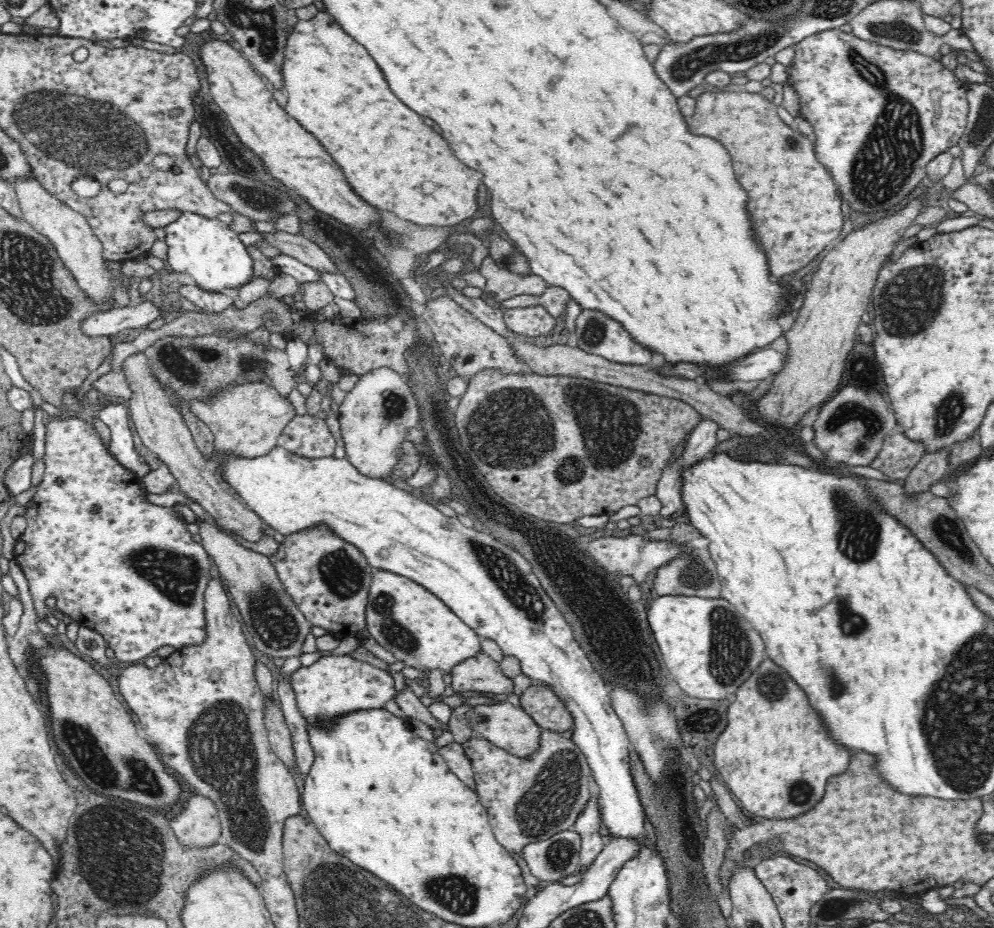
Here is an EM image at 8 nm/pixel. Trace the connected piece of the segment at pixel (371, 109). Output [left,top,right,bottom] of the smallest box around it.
[283,12,482,229]

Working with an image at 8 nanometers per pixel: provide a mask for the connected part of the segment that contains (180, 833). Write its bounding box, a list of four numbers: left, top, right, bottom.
[169,794,221,850]

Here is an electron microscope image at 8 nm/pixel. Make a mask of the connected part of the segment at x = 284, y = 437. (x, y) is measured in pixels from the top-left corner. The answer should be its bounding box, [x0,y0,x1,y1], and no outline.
[277,412,338,460]

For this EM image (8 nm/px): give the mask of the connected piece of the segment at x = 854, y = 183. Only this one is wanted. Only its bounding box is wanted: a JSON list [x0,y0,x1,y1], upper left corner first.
[788,29,970,213]

